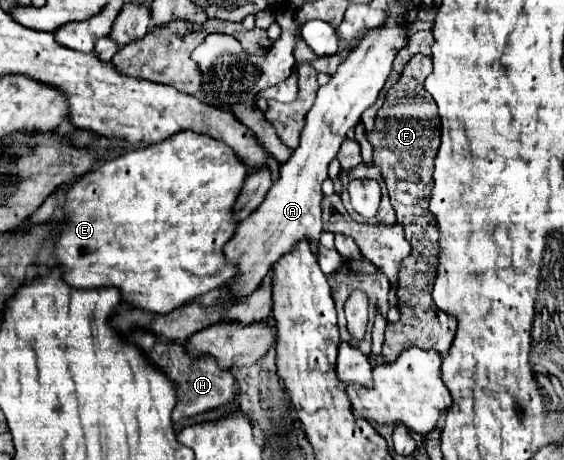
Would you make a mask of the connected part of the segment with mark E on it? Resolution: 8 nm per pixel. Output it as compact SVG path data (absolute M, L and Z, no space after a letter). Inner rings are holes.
M190 131L176 133L174 137L170 137L162 143L144 147L144 149L134 149L126 155L120 155L120 157L104 163L100 169L94 169L88 175L82 175L66 191L66 203L64 203L66 219L64 219L64 227L60 231L60 237L56 241L56 249L54 249L54 257L58 261L56 265L62 269L62 275L60 275L62 281L68 283L70 287L76 287L76 289L116 287L120 291L122 303L126 303L130 307L136 307L136 309L142 309L142 311L150 311L154 315L170 313L172 309L178 309L180 305L188 303L192 297L204 295L204 293L228 283L234 277L236 267L226 261L226 257L222 253L222 247L236 231L232 205L234 205L246 177L248 177L248 167L232 153L232 149L228 145L224 145L220 141L214 141L208 135L198 135L198 133L190 133Z

